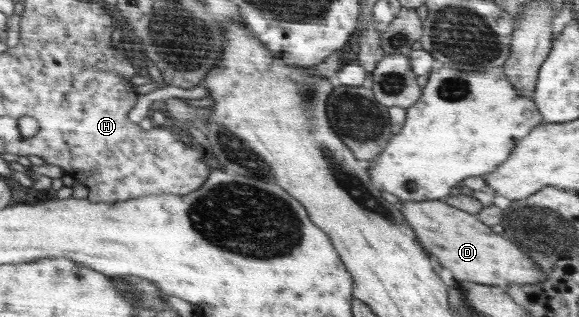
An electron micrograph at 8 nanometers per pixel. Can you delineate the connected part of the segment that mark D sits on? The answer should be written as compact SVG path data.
M444 200L403 201L403 214L423 248L446 267L445 271L452 271L454 281L460 284L471 282L506 289L516 283L536 285L547 280L547 273L515 242L492 231L491 225L480 223L474 214L447 205Z

